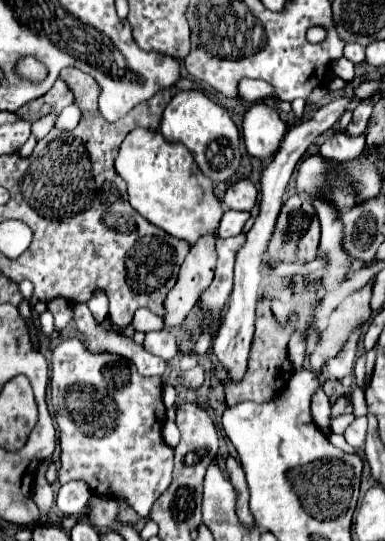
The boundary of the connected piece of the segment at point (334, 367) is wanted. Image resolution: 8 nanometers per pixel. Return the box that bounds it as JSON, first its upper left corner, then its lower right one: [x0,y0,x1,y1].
[326,331,360,379]

